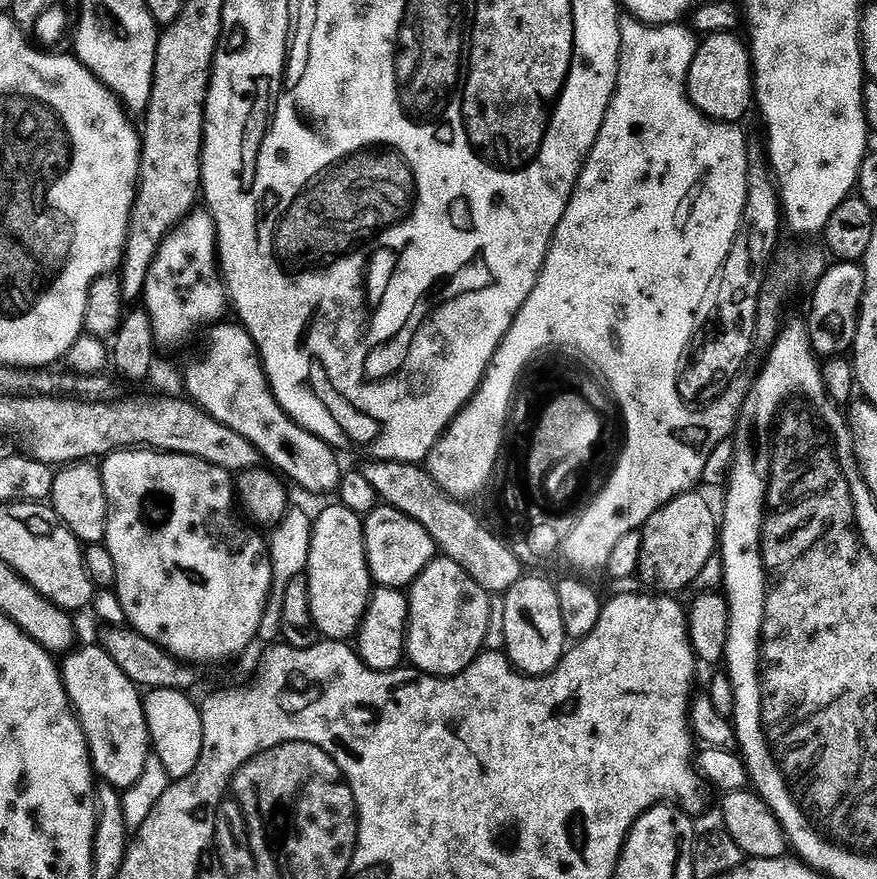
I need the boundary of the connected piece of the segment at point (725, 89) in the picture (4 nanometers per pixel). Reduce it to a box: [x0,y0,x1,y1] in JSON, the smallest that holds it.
[688,32,754,126]

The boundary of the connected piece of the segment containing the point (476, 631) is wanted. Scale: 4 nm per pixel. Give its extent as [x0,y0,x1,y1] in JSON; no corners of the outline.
[406,558,492,676]

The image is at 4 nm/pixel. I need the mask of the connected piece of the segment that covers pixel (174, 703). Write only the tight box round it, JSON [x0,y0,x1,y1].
[143,688,204,782]

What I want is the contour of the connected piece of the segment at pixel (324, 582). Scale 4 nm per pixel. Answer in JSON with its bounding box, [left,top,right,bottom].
[306,502,374,641]

